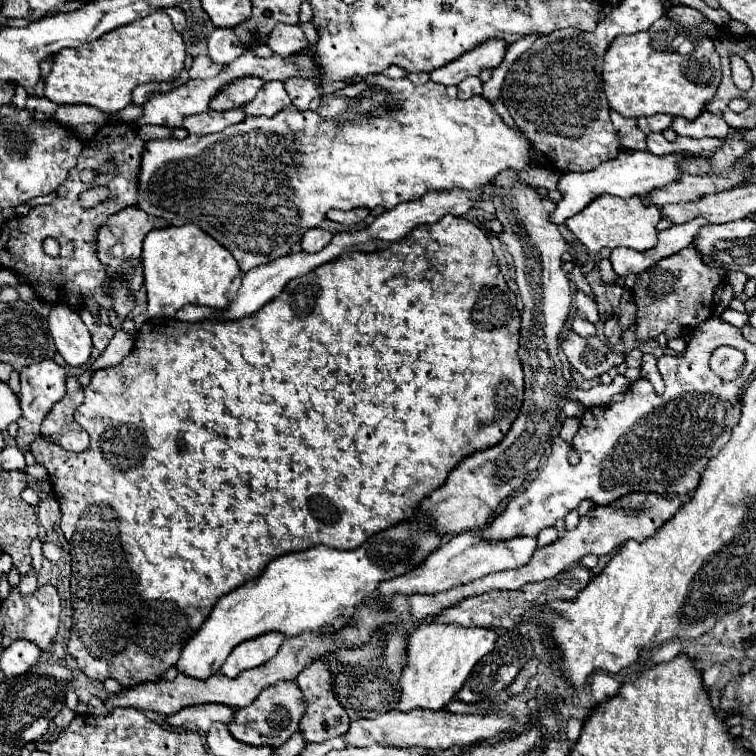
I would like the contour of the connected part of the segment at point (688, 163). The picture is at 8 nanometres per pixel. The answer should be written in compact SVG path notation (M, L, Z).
M627 150L621 152L617 158L597 166L595 170L589 172L563 172L557 184L557 190L561 192L561 200L557 202L555 212L549 216L553 224L563 224L567 218L579 214L587 204L591 204L597 196L611 194L619 198L629 198L629 196L645 196L653 188L667 186L675 182L681 176L679 162L687 168L691 174L707 174L709 172L709 162L705 156L691 156L691 154L669 154L665 158L657 158L649 152L637 152L637 150Z

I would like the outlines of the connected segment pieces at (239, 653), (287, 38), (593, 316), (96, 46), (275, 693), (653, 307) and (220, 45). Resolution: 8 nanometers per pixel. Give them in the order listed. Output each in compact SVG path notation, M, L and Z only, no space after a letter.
M269 632L265 636L243 642L241 646L237 646L229 654L229 658L225 660L221 672L227 678L237 678L243 670L251 670L251 668L257 668L257 666L265 664L267 660L271 660L277 654L283 640L285 640L283 634Z
M277 24L267 38L267 46L277 54L297 54L303 52L309 44L299 26Z
M577 292L575 294L575 304L577 304L577 312L575 314L585 314L585 318L589 318L589 322L597 324L599 310L597 310L597 302L591 296L585 296L583 292Z
M163 10L119 26L89 46L65 48L55 54L53 68L45 78L45 96L55 104L87 104L105 114L115 114L131 104L133 88L145 82L173 82L183 70L185 44L173 30Z
M275 682L269 688L265 688L253 704L235 710L233 720L229 722L227 728L231 736L243 744L277 748L297 732L303 712L305 712L305 700L301 698L299 686L295 682Z
M693 246L663 258L637 276L633 300L637 304L637 338L649 340L665 334L680 338L684 328L696 328L712 315L713 292L725 278L725 270L709 268Z
M215 28L207 40L207 56L215 62L215 64L229 64L233 62L233 58L241 56L245 52L245 46L241 46L241 42L237 42L237 36L233 34L233 30L229 28Z

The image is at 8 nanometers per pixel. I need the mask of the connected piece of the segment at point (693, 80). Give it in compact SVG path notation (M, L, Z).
M663 16L647 32L621 34L613 40L605 54L603 80L609 106L623 116L669 114L695 120L721 84L721 62L709 34Z

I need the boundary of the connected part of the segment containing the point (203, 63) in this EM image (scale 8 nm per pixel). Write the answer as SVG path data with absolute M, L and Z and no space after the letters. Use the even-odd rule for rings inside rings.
M197 56L189 70L189 78L211 78L213 74L217 74L217 70L223 70L223 66L213 66L207 56Z

